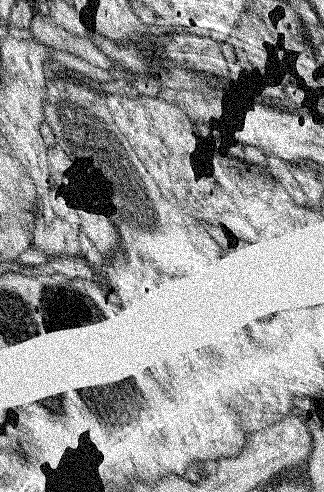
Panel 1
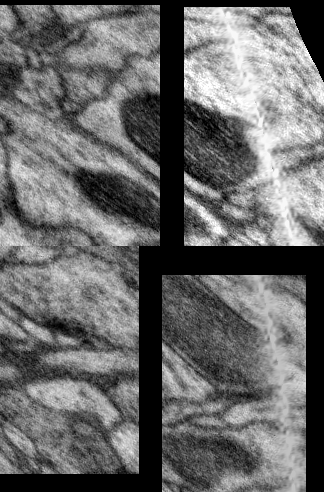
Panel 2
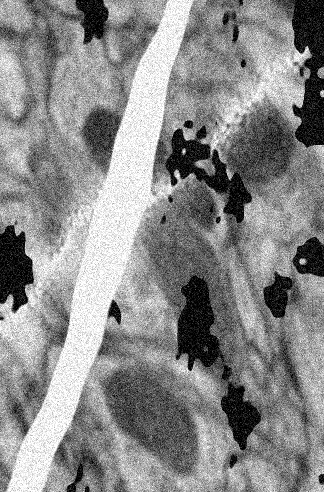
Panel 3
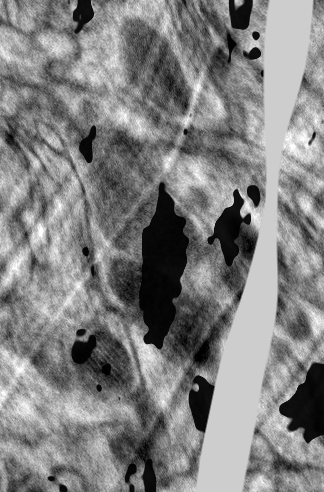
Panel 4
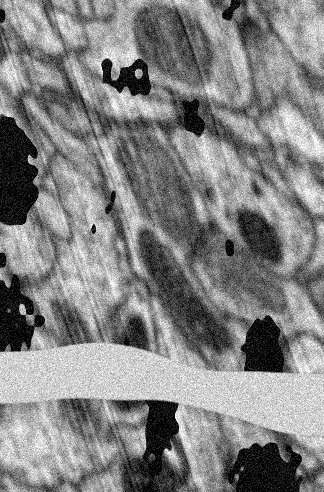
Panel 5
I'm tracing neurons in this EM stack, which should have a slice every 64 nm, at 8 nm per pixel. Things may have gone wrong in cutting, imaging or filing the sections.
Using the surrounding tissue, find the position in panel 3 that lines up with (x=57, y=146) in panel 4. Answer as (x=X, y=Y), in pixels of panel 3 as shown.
(x=252, y=351)

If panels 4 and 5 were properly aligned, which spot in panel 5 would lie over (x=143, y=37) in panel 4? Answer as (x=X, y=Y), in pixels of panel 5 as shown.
(x=155, y=20)

